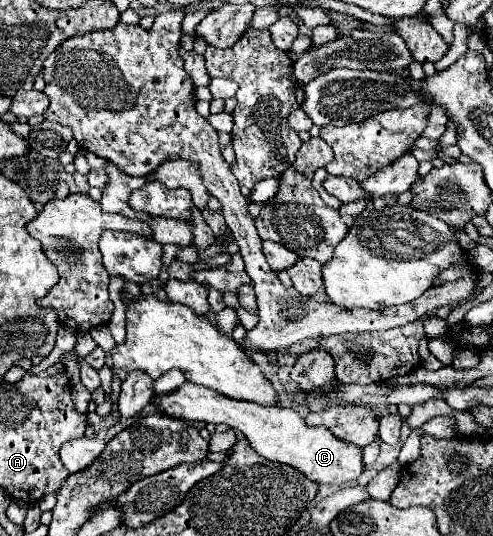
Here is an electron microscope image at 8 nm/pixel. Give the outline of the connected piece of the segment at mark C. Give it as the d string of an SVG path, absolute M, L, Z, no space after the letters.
M185 383L177 391L165 395L159 407L171 417L179 417L187 421L201 421L215 425L227 423L231 429L241 431L261 457L269 461L287 463L317 483L341 485L357 479L365 471L361 447L333 437L333 433L329 433L329 429L325 427L309 427L293 409L257 405L253 401L233 401L217 391L193 383Z

